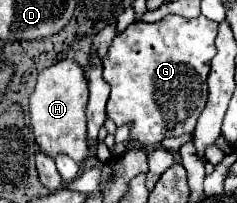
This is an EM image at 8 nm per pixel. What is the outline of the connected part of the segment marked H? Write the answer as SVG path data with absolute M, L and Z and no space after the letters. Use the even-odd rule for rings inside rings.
M61 60L39 74L29 106L31 106L31 124L35 132L35 142L43 154L51 158L57 158L57 154L67 154L77 164L83 164L87 160L89 156L87 116L85 116L87 94L89 90L83 70L71 60Z

